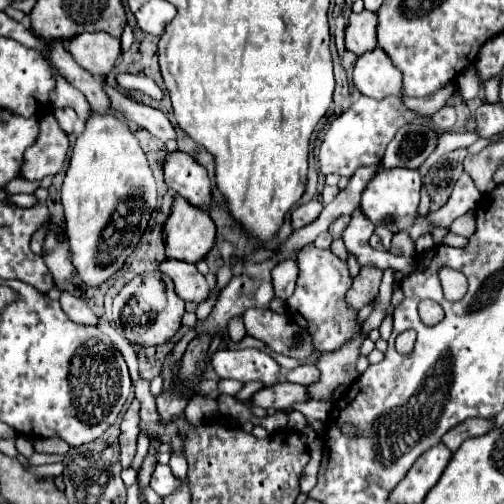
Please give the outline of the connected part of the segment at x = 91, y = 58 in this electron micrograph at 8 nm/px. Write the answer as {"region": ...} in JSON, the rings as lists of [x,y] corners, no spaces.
{"region":[[[84,32],[64,44],[68,54],[76,58],[76,64],[94,76],[106,76],[118,56],[120,56],[120,40],[106,32]]]}

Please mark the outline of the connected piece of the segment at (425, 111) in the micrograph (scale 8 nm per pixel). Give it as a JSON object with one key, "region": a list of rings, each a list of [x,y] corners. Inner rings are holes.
{"region":[[[452,80],[452,82],[448,82],[448,86],[442,86],[436,94],[430,94],[424,98],[406,98],[404,96],[404,104],[422,116],[428,116],[428,114],[434,114],[436,110],[440,110],[454,96],[454,92],[456,92],[456,82]]]}

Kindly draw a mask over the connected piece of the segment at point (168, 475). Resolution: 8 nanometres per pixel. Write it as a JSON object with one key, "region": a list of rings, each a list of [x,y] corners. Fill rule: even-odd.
{"region":[[[156,464],[156,470],[154,470],[152,480],[150,480],[150,488],[152,488],[152,490],[158,494],[158,496],[166,498],[168,494],[176,492],[180,486],[182,486],[182,482],[180,482],[180,480],[178,480],[178,478],[172,474],[170,466]]]}

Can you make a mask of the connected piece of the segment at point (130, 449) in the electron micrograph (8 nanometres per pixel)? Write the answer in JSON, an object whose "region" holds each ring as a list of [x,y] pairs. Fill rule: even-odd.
{"region":[[[132,400],[130,408],[126,410],[122,424],[120,424],[120,464],[122,468],[130,468],[132,460],[136,456],[136,440],[140,434],[138,428],[138,414],[140,414],[140,404],[138,400]]]}

